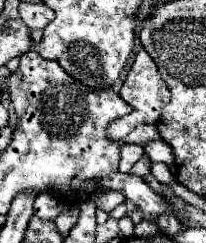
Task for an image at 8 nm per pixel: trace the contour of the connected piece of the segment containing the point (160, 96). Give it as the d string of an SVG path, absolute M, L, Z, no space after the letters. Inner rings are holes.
M138 51L136 59L134 59L134 65L122 85L122 91L120 91L120 97L132 107L132 113L126 115L124 119L118 119L114 123L110 123L108 127L108 137L112 141L118 141L122 137L126 137L136 125L148 125L148 123L158 123L160 119L160 113L162 113L162 107L170 101L170 89L166 85L166 81L162 79L162 75L158 73L156 69L156 63L146 55L146 51Z

